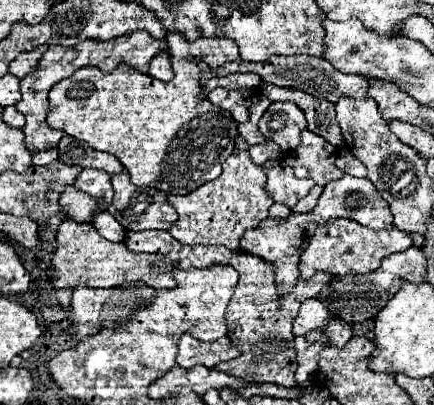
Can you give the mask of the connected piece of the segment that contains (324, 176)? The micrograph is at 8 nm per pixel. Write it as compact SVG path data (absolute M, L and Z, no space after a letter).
M311 130L301 132L301 144L287 152L285 164L293 168L297 178L311 178L315 184L325 186L331 180L343 176L343 172L335 166L337 148L325 142L321 136Z

